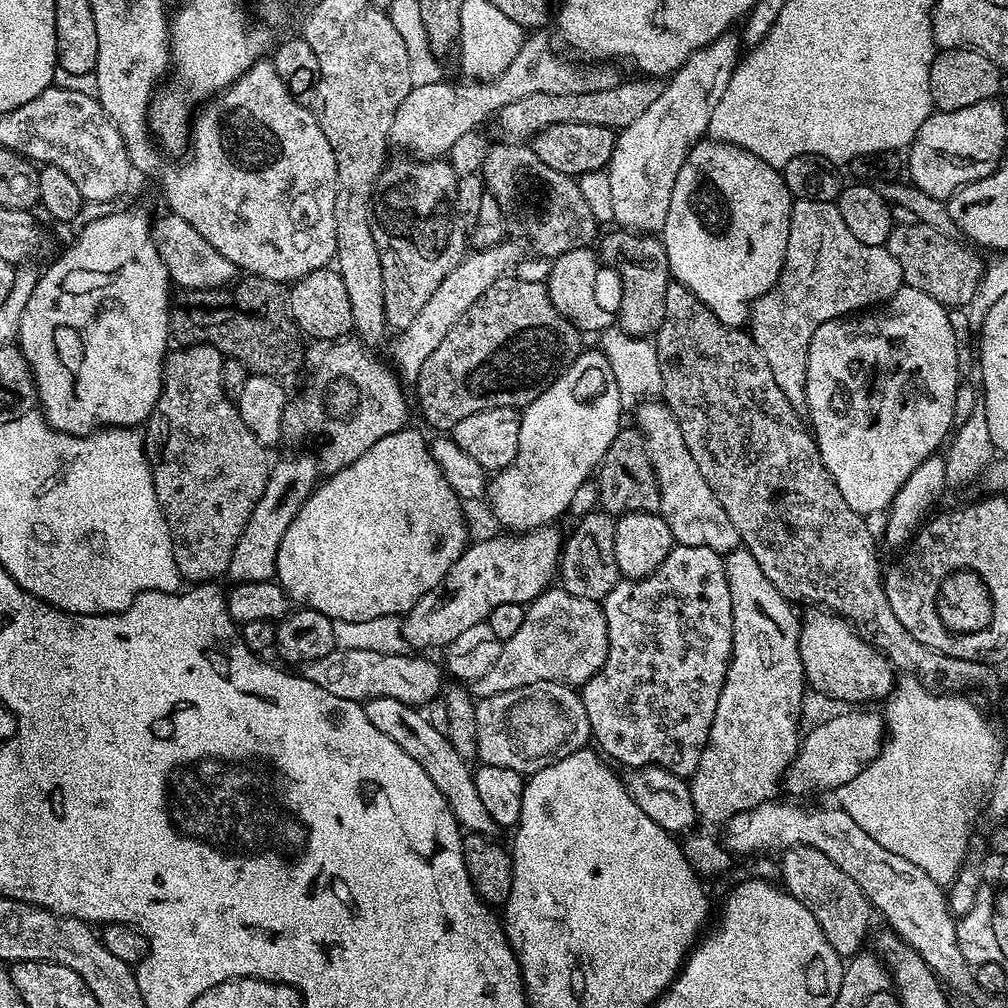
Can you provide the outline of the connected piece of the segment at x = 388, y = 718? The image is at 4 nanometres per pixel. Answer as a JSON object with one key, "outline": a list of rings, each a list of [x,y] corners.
{"outline":[[[374,698],[363,701],[363,705],[366,718],[374,722],[374,727],[382,730],[386,738],[398,742],[401,750],[406,750],[406,754],[410,754],[410,758],[414,758],[414,762],[418,762],[418,766],[422,766],[426,774],[430,774],[430,782],[434,782],[434,786],[442,790],[442,798],[446,798],[449,810],[465,833],[492,836],[497,831],[494,818],[486,814],[478,799],[478,790],[474,790],[474,772],[469,761],[462,759],[458,750],[450,746],[445,732],[434,730],[434,726],[430,726],[427,715],[419,707],[398,702],[398,698]]]}

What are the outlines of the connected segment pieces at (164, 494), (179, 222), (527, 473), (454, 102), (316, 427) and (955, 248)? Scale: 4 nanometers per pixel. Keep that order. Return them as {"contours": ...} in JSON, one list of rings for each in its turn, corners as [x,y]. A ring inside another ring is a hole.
{"contours":[[[[189,344],[177,347],[167,353],[164,361],[164,377],[162,378],[162,390],[158,394],[158,402],[154,410],[148,415],[146,431],[144,432],[144,452],[148,456],[148,469],[152,472],[154,482],[154,494],[158,498],[158,506],[170,526],[170,538],[174,550],[174,562],[178,566],[181,577],[188,582],[216,582],[227,573],[230,562],[234,558],[234,550],[238,546],[238,538],[246,530],[246,522],[250,522],[250,514],[254,514],[254,506],[258,506],[258,498],[262,498],[262,490],[266,490],[266,482],[270,471],[269,449],[264,447],[254,434],[250,434],[250,428],[242,422],[242,414],[223,390],[223,364],[225,357],[214,346],[209,344]]],[[[171,212],[153,223],[152,240],[167,268],[169,279],[175,285],[180,285],[178,287],[181,289],[192,291],[223,288],[237,279],[238,269],[230,262],[230,258],[223,258],[210,242],[202,238],[194,226]]],[[[581,351],[580,356],[557,375],[540,399],[530,402],[520,412],[516,462],[495,473],[490,484],[492,512],[497,522],[505,524],[508,527],[505,529],[513,533],[528,532],[531,528],[543,528],[556,522],[571,506],[572,499],[579,494],[588,475],[591,477],[597,471],[611,442],[622,429],[620,391],[614,370],[603,351],[595,351]]],[[[544,30],[533,31],[518,50],[514,62],[510,62],[510,66],[506,66],[506,70],[502,70],[502,74],[494,80],[460,85],[441,82],[412,87],[394,114],[390,141],[395,147],[397,144],[400,148],[409,148],[413,157],[440,158],[451,153],[462,134],[477,131],[481,127],[479,124],[490,116],[495,117],[504,107],[520,98],[530,94],[582,94],[610,90],[622,80],[622,76],[612,69],[615,67],[585,66],[572,60],[563,60],[558,53],[552,52],[552,40]]],[[[336,342],[320,360],[308,389],[297,400],[284,405],[281,433],[283,439],[304,440],[308,435],[328,440],[318,451],[318,460],[325,473],[331,474],[350,466],[378,438],[394,434],[409,423],[408,400],[400,380],[380,360],[371,356],[363,343]]],[[[897,223],[893,227],[886,245],[888,252],[894,254],[898,266],[902,266],[904,284],[914,290],[922,290],[922,294],[930,294],[930,298],[952,310],[959,304],[970,303],[984,280],[986,264],[980,261],[980,254],[960,240],[938,234],[934,226],[907,223]]]]}

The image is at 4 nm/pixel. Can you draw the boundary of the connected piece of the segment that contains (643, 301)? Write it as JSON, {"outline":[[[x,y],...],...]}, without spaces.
{"outline":[[[615,230],[599,237],[598,256],[605,265],[616,264],[620,275],[618,324],[632,336],[655,337],[666,314],[666,290],[670,283],[668,259],[663,239],[656,234]]]}

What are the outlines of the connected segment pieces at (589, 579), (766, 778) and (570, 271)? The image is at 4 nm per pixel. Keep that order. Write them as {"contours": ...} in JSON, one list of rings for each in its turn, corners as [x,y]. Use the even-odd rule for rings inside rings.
{"contours":[[[[595,510],[588,512],[576,524],[572,537],[562,544],[560,563],[558,565],[558,584],[578,598],[590,598],[603,602],[606,594],[622,579],[618,570],[618,558],[614,558],[614,538],[616,537],[616,520],[608,513]]],[[[741,546],[727,553],[724,556],[724,569],[732,607],[732,661],[728,663],[708,741],[698,758],[698,770],[694,770],[690,777],[694,810],[699,823],[720,826],[727,825],[739,812],[749,812],[760,804],[777,799],[776,791],[781,791],[784,772],[791,766],[796,749],[800,747],[802,732],[796,729],[796,719],[800,716],[800,703],[806,693],[800,657],[802,620],[798,612],[796,616],[793,601],[785,598],[774,582],[762,574],[758,558],[754,558],[748,548]]],[[[591,247],[578,250],[566,250],[566,254],[555,257],[552,269],[546,281],[550,302],[558,310],[558,314],[565,316],[581,333],[603,333],[614,324],[614,296],[603,292],[596,283],[600,280],[601,261]]]]}

